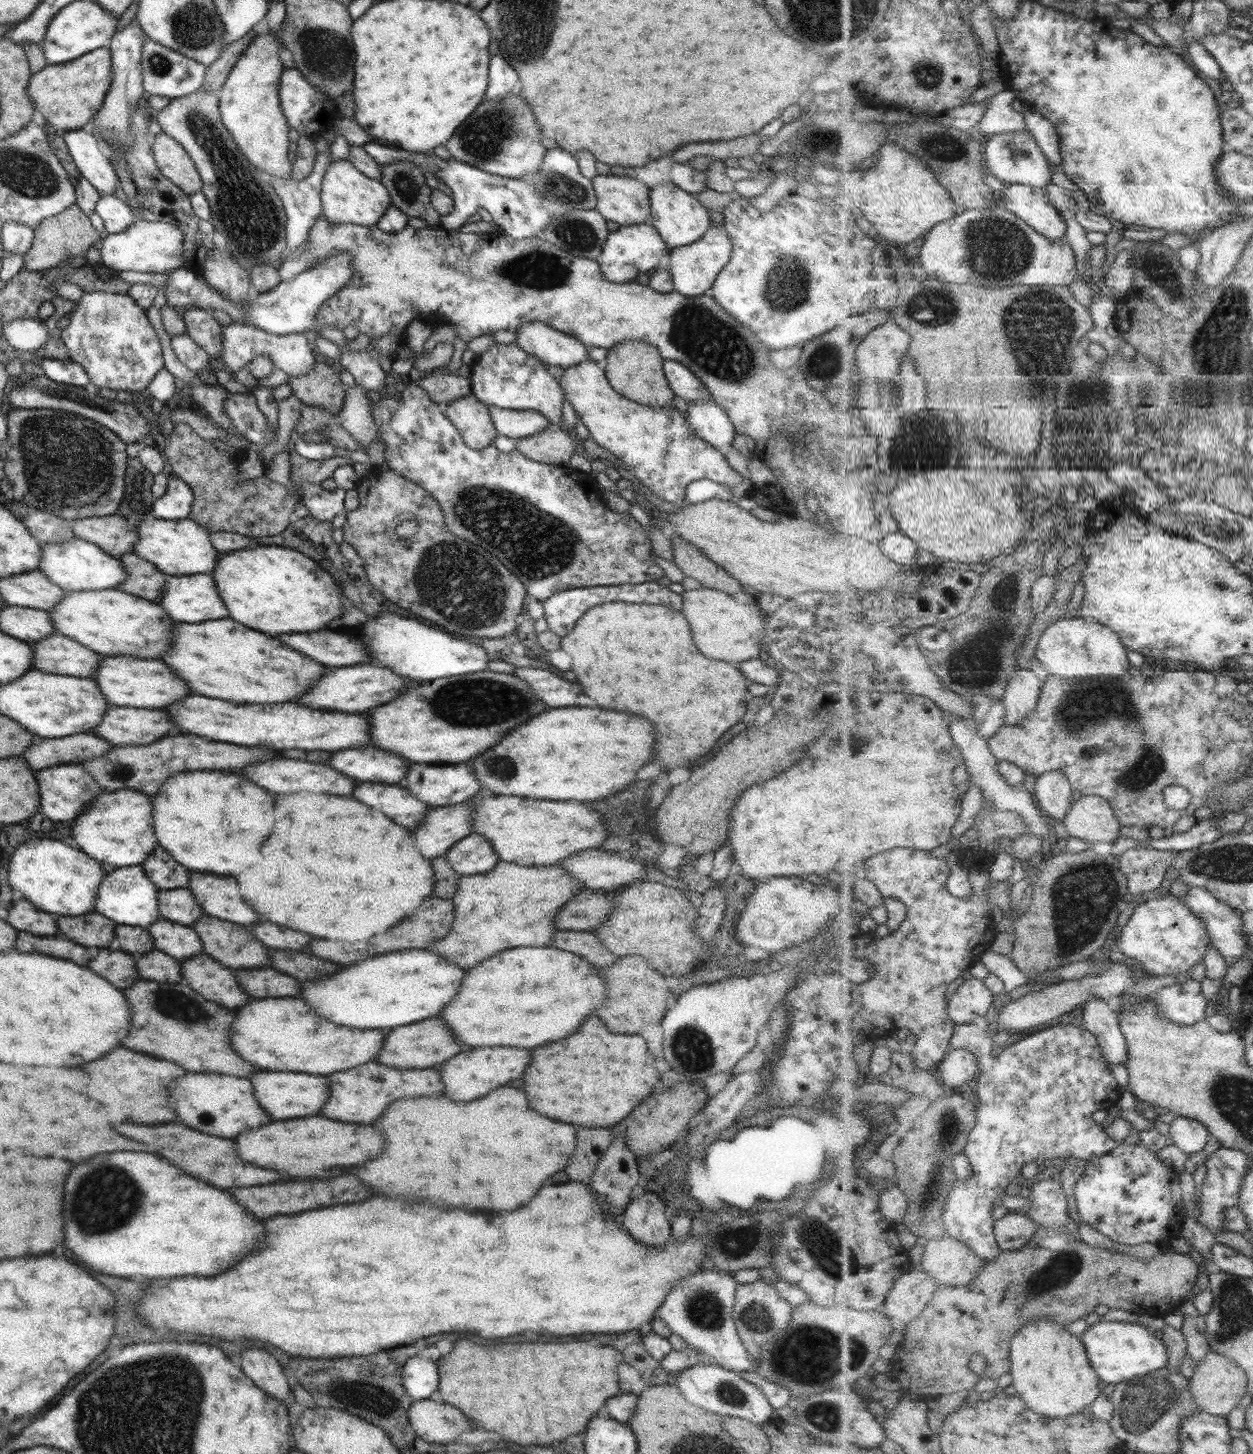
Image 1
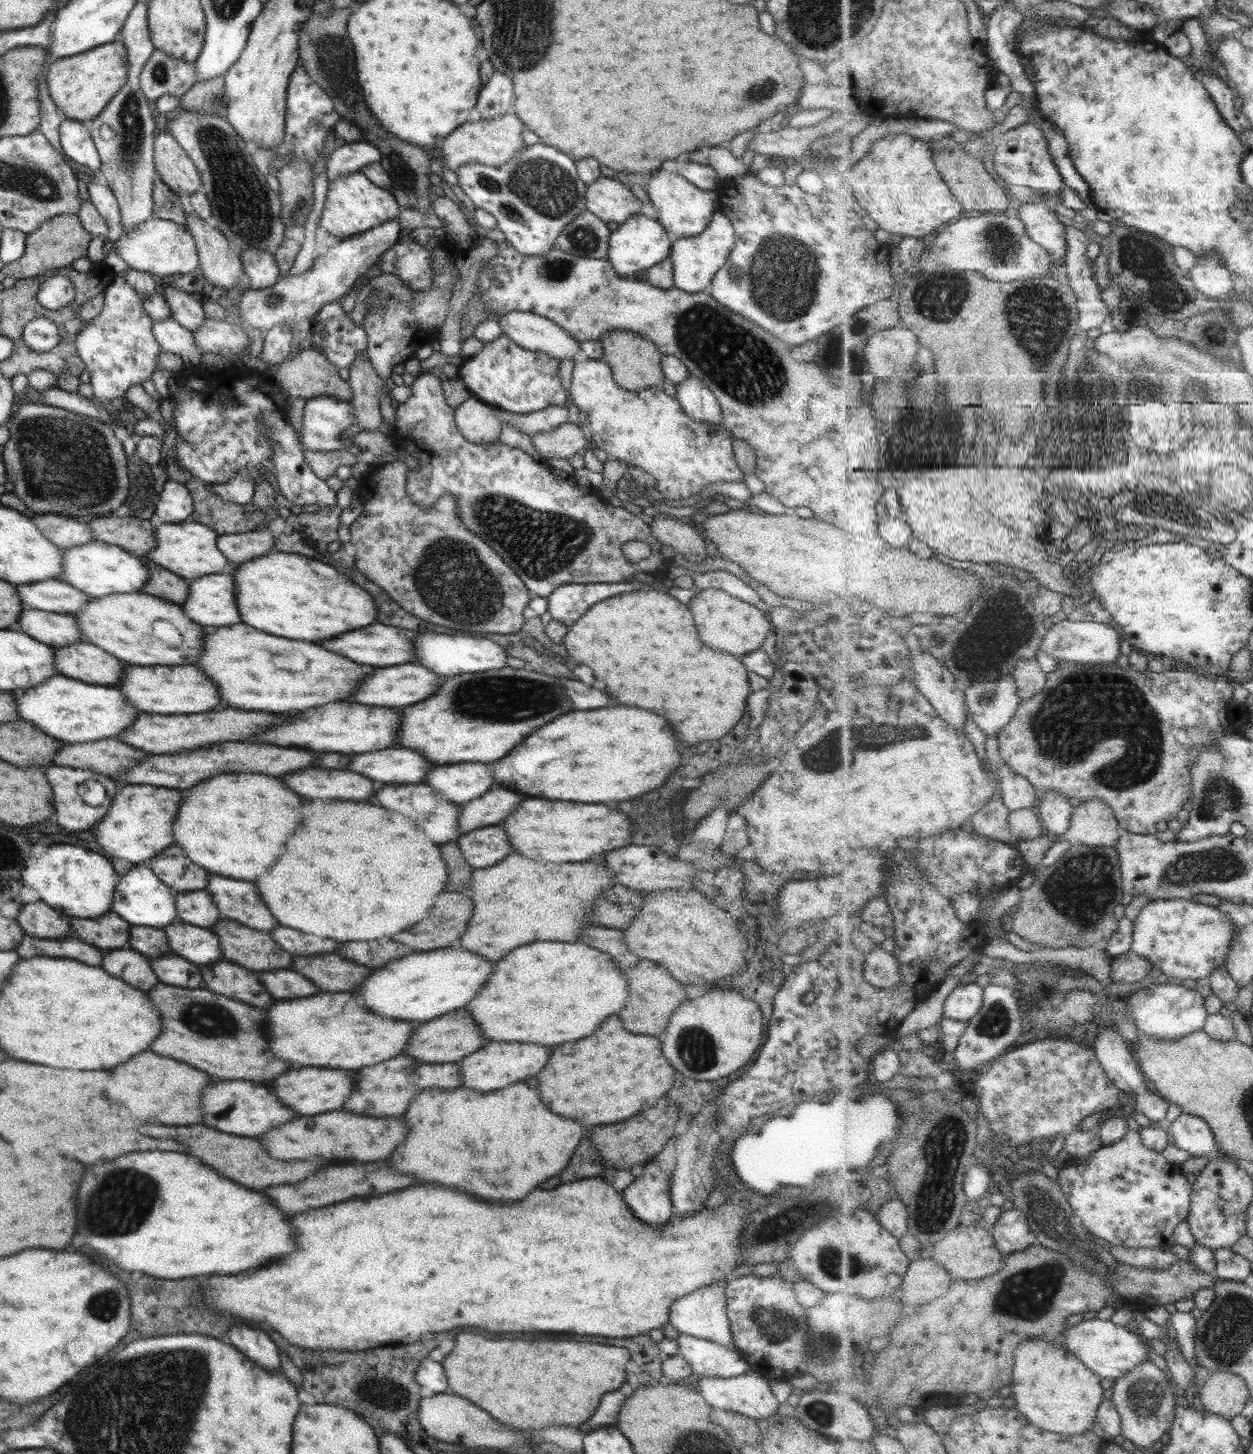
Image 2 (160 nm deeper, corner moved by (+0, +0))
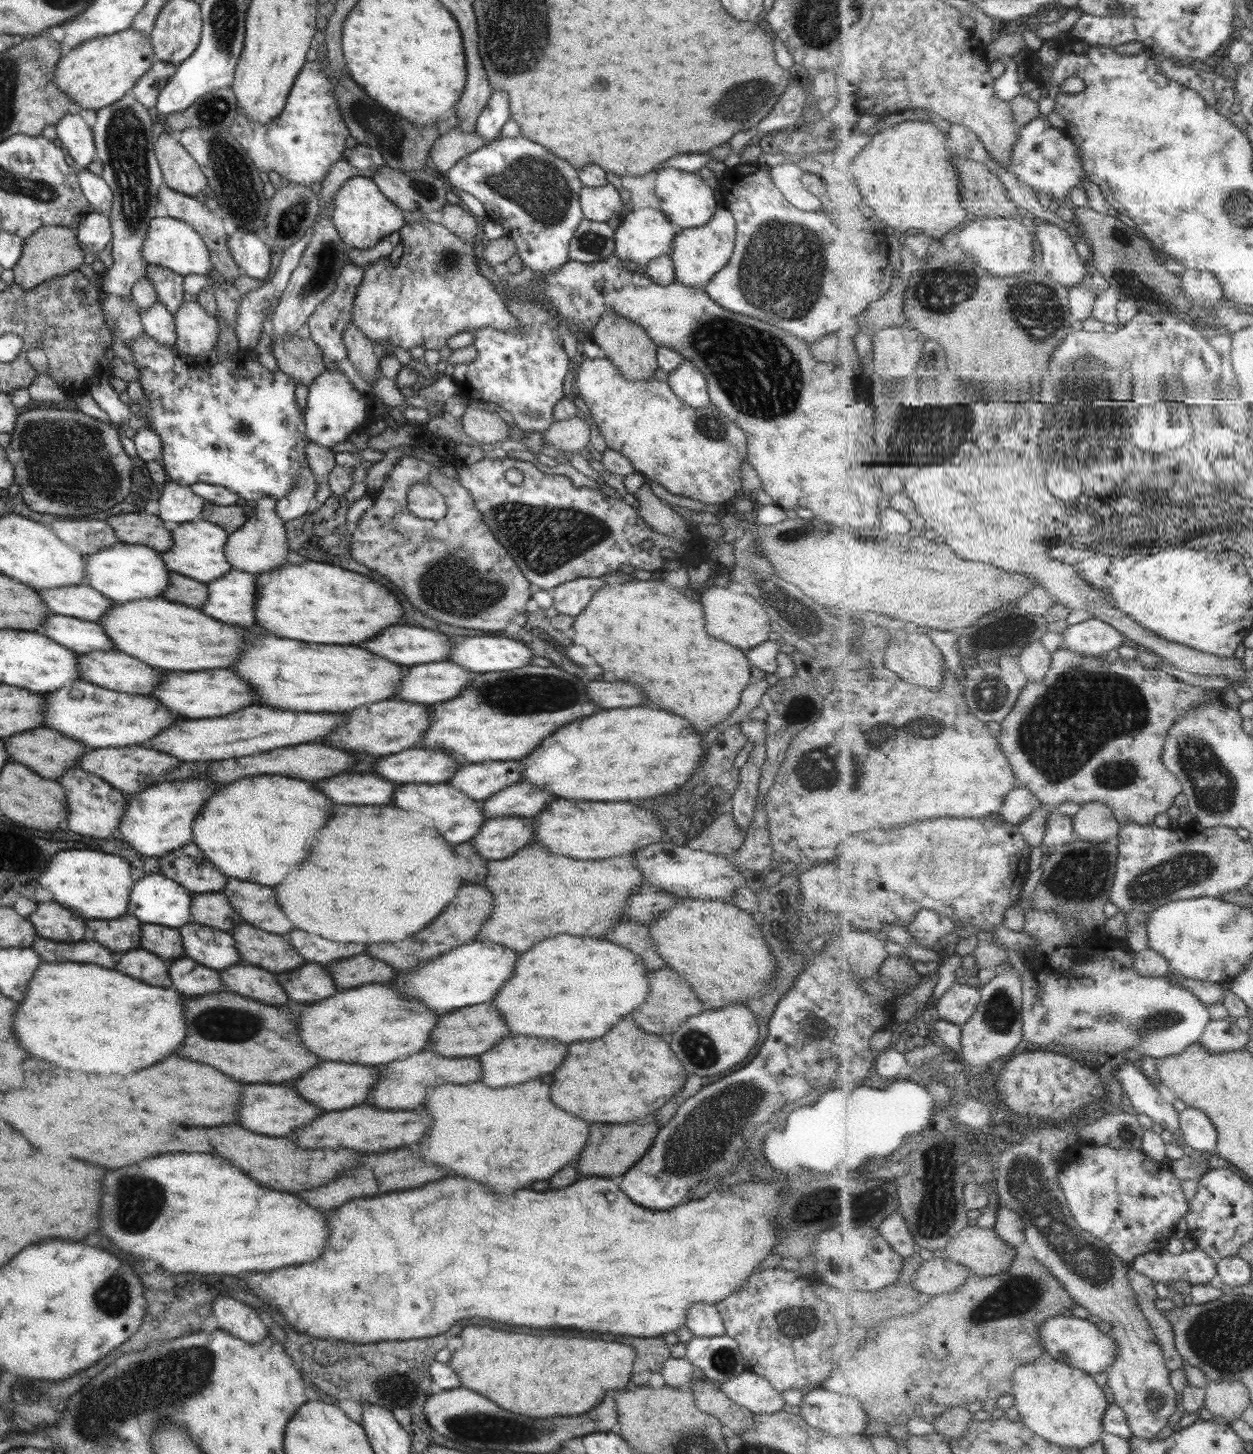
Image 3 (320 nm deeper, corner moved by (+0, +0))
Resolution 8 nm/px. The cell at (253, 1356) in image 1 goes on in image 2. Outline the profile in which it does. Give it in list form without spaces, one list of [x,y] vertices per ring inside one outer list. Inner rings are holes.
[[[233,1324],[227,1330],[227,1340],[255,1364],[265,1366],[267,1370],[281,1371],[277,1348],[265,1332],[253,1330],[247,1324]]]

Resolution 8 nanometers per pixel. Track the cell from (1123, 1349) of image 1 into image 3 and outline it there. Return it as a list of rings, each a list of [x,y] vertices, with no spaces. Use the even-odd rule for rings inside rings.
[[[1063,1315],[1049,1316],[1040,1326],[1040,1337],[1044,1342],[1047,1355],[1054,1360],[1086,1370],[1092,1375],[1108,1372],[1118,1357],[1116,1340],[1099,1330],[1099,1326],[1087,1319]]]

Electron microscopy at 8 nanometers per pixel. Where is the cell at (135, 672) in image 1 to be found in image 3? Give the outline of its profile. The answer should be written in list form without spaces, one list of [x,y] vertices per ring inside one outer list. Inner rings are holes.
[[[207,670],[207,672],[167,672],[165,680],[151,694],[159,704],[167,706],[171,712],[185,718],[203,716],[225,716],[237,712],[255,702],[251,688],[231,670]]]

